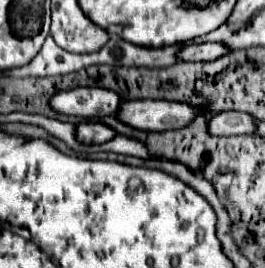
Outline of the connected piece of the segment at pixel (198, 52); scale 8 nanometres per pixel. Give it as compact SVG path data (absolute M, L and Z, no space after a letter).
M201 43L201 45L183 45L177 53L177 61L213 61L225 55L229 49L221 43Z

